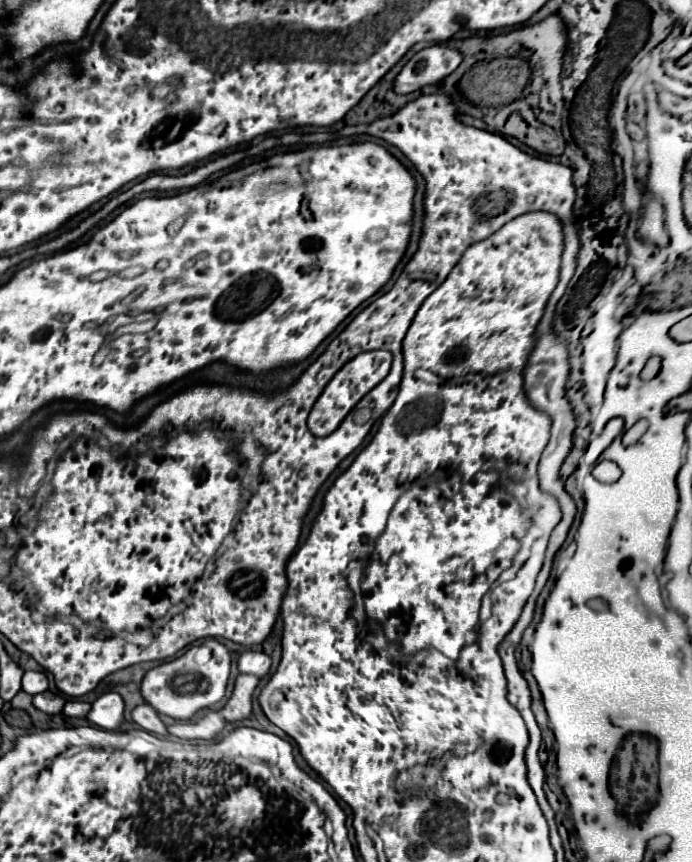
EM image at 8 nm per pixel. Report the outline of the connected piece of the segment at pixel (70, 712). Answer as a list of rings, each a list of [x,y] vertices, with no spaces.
[[[68,701],[64,705],[64,715],[68,717],[86,717],[88,711],[90,711],[90,703],[84,703],[84,701]]]

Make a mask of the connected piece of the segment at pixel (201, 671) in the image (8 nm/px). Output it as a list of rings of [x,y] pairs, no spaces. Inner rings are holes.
[[[206,639],[198,645],[192,645],[184,655],[164,661],[158,667],[150,669],[142,681],[142,695],[158,713],[172,719],[188,721],[200,709],[218,703],[226,695],[230,677],[230,653],[216,639]]]

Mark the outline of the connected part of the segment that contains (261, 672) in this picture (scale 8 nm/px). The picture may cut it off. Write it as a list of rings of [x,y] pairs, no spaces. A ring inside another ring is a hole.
[[[246,651],[238,659],[240,673],[250,673],[250,675],[256,675],[256,677],[268,675],[270,665],[272,665],[272,659],[262,651]]]

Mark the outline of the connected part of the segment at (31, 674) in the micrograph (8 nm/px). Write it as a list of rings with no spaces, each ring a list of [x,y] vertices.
[[[26,671],[22,677],[22,691],[30,693],[30,695],[38,695],[42,691],[48,689],[48,679],[46,673],[42,671]]]

